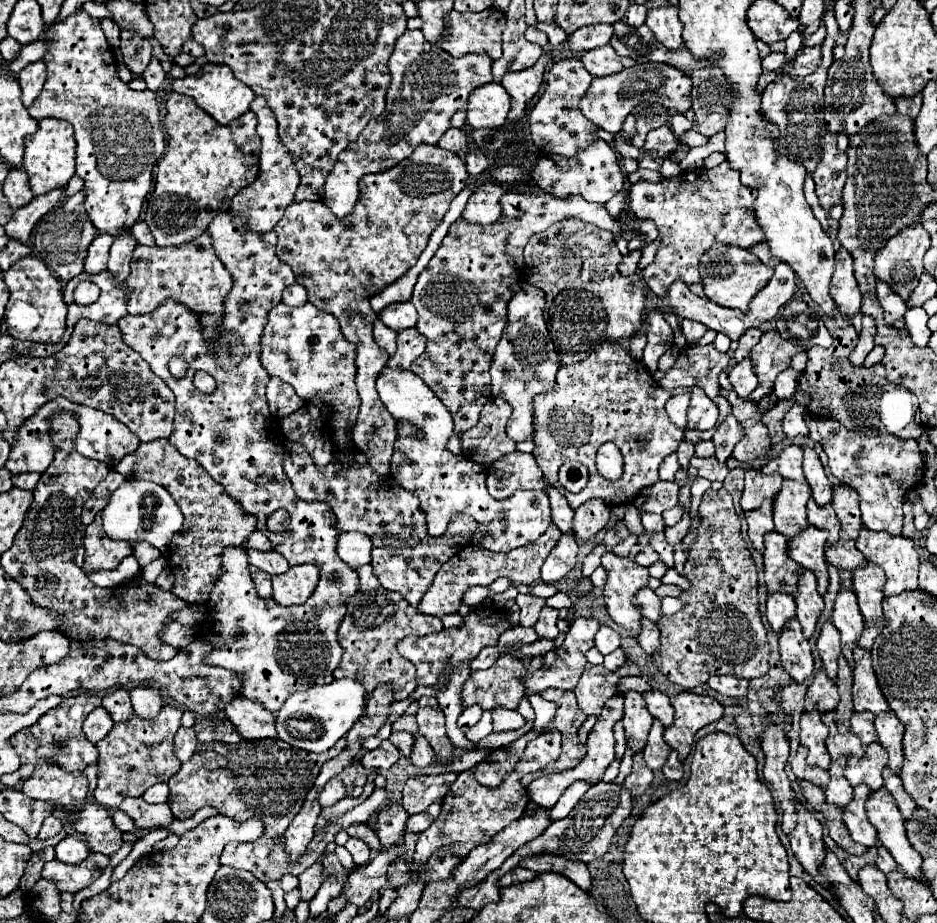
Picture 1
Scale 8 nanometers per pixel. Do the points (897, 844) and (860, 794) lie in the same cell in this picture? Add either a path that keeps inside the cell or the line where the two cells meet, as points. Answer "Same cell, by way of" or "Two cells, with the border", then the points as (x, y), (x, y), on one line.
Two cells, with the border (872, 790), (871, 794), (869, 795), (869, 800), (866, 804), (866, 814), (869, 818), (869, 821), (877, 828), (879, 845)

